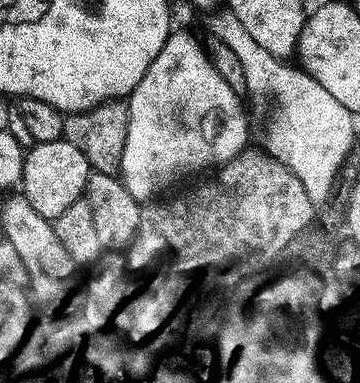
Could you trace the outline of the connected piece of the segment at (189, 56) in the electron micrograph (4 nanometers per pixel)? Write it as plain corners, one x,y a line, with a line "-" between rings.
175,29
156,60
152,60
138,87
128,96
130,120
120,167
120,181
128,196
140,204
149,203
157,199
161,195
158,193
168,189
177,178
186,178
201,170
213,171
243,153
248,146
246,141
250,138
250,122
234,90
237,89
232,83
216,72
207,47
201,46
188,31

